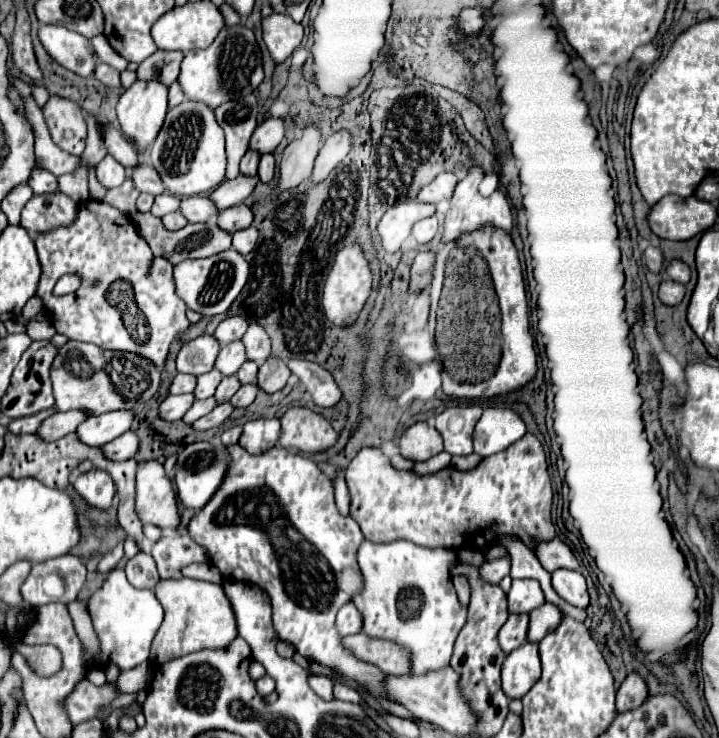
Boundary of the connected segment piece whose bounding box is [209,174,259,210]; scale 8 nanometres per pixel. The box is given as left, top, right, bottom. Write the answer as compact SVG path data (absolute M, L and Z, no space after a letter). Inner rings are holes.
M239 174L233 180L225 180L209 198L217 204L219 210L231 208L241 204L257 186L259 176L247 176L247 174Z

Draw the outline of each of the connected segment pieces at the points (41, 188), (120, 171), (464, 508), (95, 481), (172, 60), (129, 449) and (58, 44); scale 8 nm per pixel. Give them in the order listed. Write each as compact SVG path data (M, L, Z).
M35 164L33 166L33 170L31 170L31 176L29 176L29 186L33 188L33 192L35 194L45 194L45 192L57 192L57 178L49 172L49 170L45 170L45 168L41 168L39 164Z
M105 156L97 164L97 178L105 188L117 188L125 182L125 168L113 156Z
M529 432L511 444L511 448L483 458L473 470L463 472L447 466L427 476L415 474L413 470L395 470L379 448L363 448L347 466L345 480L351 492L351 518L359 524L369 542L409 540L425 548L455 548L455 540L461 538L465 548L483 550L501 536L515 536L529 550L535 550L539 542L555 538L555 528L551 524L553 488L547 472L547 458L541 442Z
M91 470L81 474L75 482L73 482L75 490L95 508L109 508L113 494L115 494L115 486L113 480L107 472L103 470Z
M157 50L147 60L143 60L137 68L137 80L157 80L165 86L171 86L177 80L179 64L183 60L181 52L165 52Z
M133 430L121 434L119 438L115 438L109 444L103 446L105 456L109 456L111 460L127 460L127 458L133 458L137 454L137 450L139 450L139 436Z
M41 24L39 40L47 50L47 54L63 68L79 76L93 74L93 68L97 64L97 54L93 52L89 38L73 30L67 30L61 24Z

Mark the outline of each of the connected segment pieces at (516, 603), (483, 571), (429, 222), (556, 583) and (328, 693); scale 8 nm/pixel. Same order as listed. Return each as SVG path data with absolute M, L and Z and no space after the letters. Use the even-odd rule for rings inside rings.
M513 580L509 590L509 612L529 614L545 602L543 590L537 580Z
M509 556L499 558L499 560L491 560L491 562L483 562L483 566L479 568L479 578L487 584L499 584L503 576L507 576L509 572Z
M429 216L429 218L423 218L419 220L415 226L413 226L413 238L419 242L419 244L427 244L433 240L437 232L437 218L435 216Z
M555 570L551 574L551 584L555 592L567 600L569 604L577 608L587 608L589 604L589 594L587 594L587 584L581 572L577 570Z
M309 676L309 686L313 688L315 694L319 694L325 701L334 699L332 694L334 683L324 676Z

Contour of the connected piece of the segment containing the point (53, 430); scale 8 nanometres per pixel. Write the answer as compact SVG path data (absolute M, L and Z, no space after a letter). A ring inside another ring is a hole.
M69 410L69 412L55 412L45 424L37 430L37 434L43 440L59 440L71 432L77 432L79 424L87 418L89 414L83 410Z

